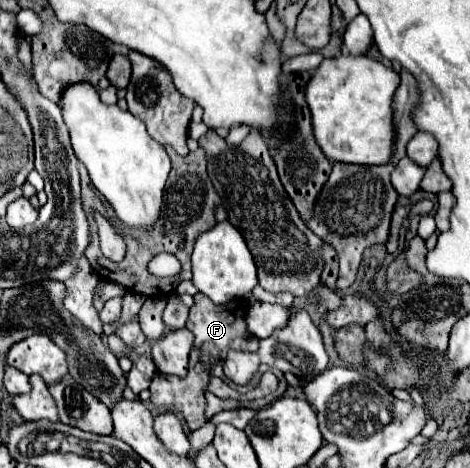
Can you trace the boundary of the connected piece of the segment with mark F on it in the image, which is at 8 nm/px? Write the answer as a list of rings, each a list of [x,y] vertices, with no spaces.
[[[196,294],[194,296],[194,306],[190,308],[188,314],[188,322],[186,328],[194,332],[196,340],[194,340],[194,348],[190,352],[190,366],[188,366],[188,374],[184,378],[180,376],[168,376],[168,374],[154,374],[152,386],[150,386],[150,402],[158,408],[158,410],[172,410],[182,414],[186,426],[190,430],[198,430],[200,426],[206,424],[206,416],[204,416],[204,388],[208,384],[208,380],[212,376],[220,376],[222,378],[222,360],[224,354],[234,348],[234,350],[246,350],[246,352],[256,352],[258,350],[258,338],[252,336],[246,330],[244,318],[242,318],[242,310],[232,312],[226,306],[216,306],[214,302],[210,302],[204,294]]]

